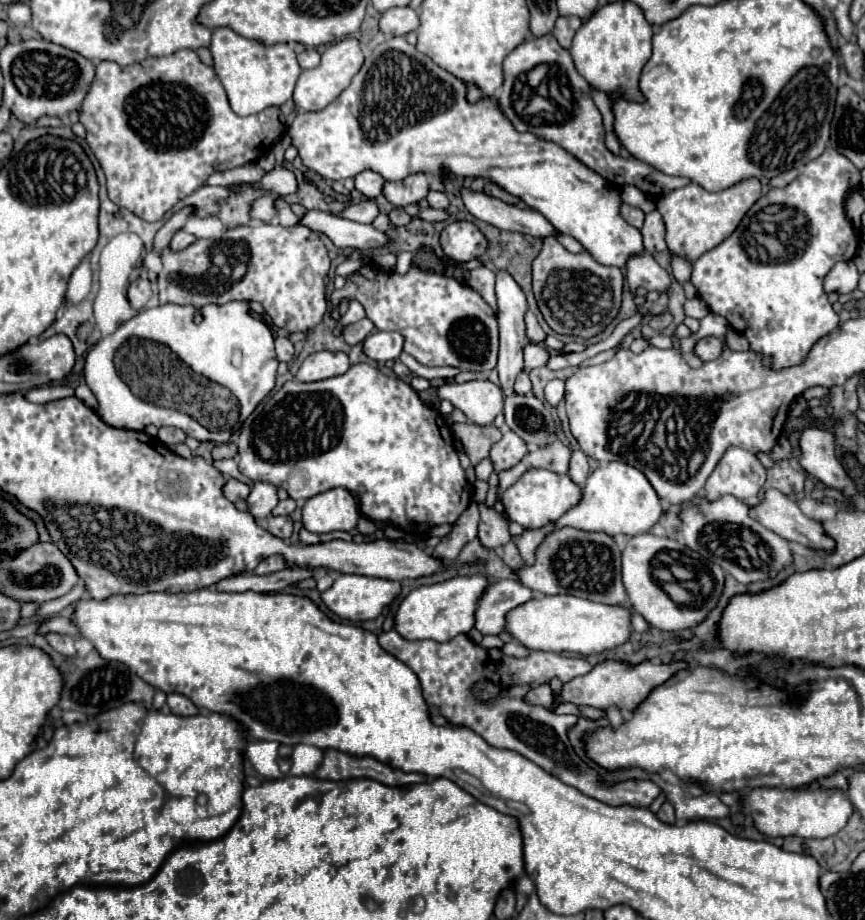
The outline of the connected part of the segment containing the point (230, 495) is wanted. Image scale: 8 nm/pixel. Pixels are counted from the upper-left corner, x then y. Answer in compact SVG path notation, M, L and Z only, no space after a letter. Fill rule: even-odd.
M229 479L227 485L223 487L223 491L225 491L225 497L227 497L229 501L237 503L237 501L245 501L251 489L249 489L249 485L245 485L245 483L237 481L237 479Z

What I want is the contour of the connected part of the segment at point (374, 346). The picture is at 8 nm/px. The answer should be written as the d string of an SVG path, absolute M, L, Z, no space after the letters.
M373 331L363 341L363 353L373 361L389 361L397 359L403 351L403 337L399 333L387 331Z

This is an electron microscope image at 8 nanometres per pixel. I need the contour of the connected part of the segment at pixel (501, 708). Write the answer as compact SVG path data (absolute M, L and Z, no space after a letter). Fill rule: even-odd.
M387 631L387 633L379 635L379 645L387 653L395 655L399 661L403 661L407 667L411 667L415 671L415 675L419 677L419 683L421 683L423 699L433 709L437 709L441 715L445 715L451 723L461 723L461 725L473 729L489 745L499 747L499 749L509 749L509 751L515 751L515 753L523 755L525 759L529 759L535 765L539 765L541 769L545 769L549 775L561 779L563 783L567 783L567 785L579 789L581 793L585 793L585 795L589 795L597 801L603 801L607 805L625 805L627 803L627 805L635 805L635 807L649 807L653 803L653 799L659 795L659 787L649 779L645 779L645 781L643 779L627 779L627 781L621 781L621 783L607 785L601 779L599 771L591 771L591 767L587 767L587 761L581 759L571 747L567 731L577 723L577 717L573 717L573 715L555 715L555 713L547 711L545 707L535 707L535 705L529 705L529 703L523 701L523 695L531 687L537 687L537 685L549 681L551 677L559 677L563 683L567 683L567 681L571 681L579 675L589 673L591 663L587 659L583 659L583 657L565 657L565 655L559 655L559 653L543 653L543 651L531 651L527 657L515 659L515 657L503 655L499 649L483 649L483 647L475 645L467 635L457 635L455 639L451 639L447 643L437 643L437 641L407 641L397 631ZM479 679L487 679L487 681L493 681L495 685L503 687L503 695L497 701L477 699L469 689Z

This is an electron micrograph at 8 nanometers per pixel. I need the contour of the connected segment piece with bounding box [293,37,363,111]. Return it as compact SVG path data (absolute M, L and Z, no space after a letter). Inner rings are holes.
M347 37L339 43L329 45L321 55L319 67L301 71L295 91L293 91L293 101L295 101L297 109L299 111L319 111L319 109L327 107L331 101L335 101L343 93L343 89L349 87L353 75L359 71L361 65L363 65L363 53L361 53L361 45L355 37Z

